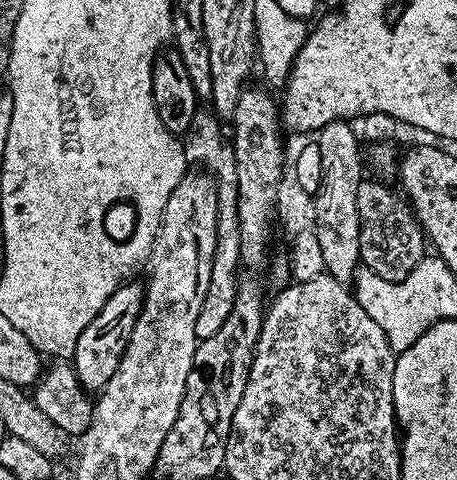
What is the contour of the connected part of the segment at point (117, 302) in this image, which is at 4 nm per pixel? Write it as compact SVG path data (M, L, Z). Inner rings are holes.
M130 280L120 286L103 304L103 308L83 328L77 341L77 347L71 355L71 365L77 371L77 378L89 392L104 390L107 380L115 376L119 368L119 360L123 360L123 352L127 348L127 340L131 340L131 332L135 328L135 320L139 320L139 312L145 303L145 287L137 280ZM94 390L94 391L93 391Z

